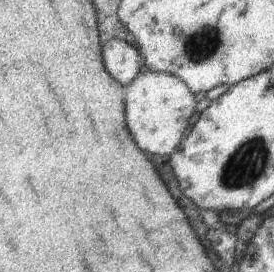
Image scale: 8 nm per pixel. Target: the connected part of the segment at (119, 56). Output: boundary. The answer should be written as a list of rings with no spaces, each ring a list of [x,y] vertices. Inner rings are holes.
[[[112,38],[104,44],[104,62],[110,74],[128,86],[141,72],[143,56],[137,46],[126,39]]]

